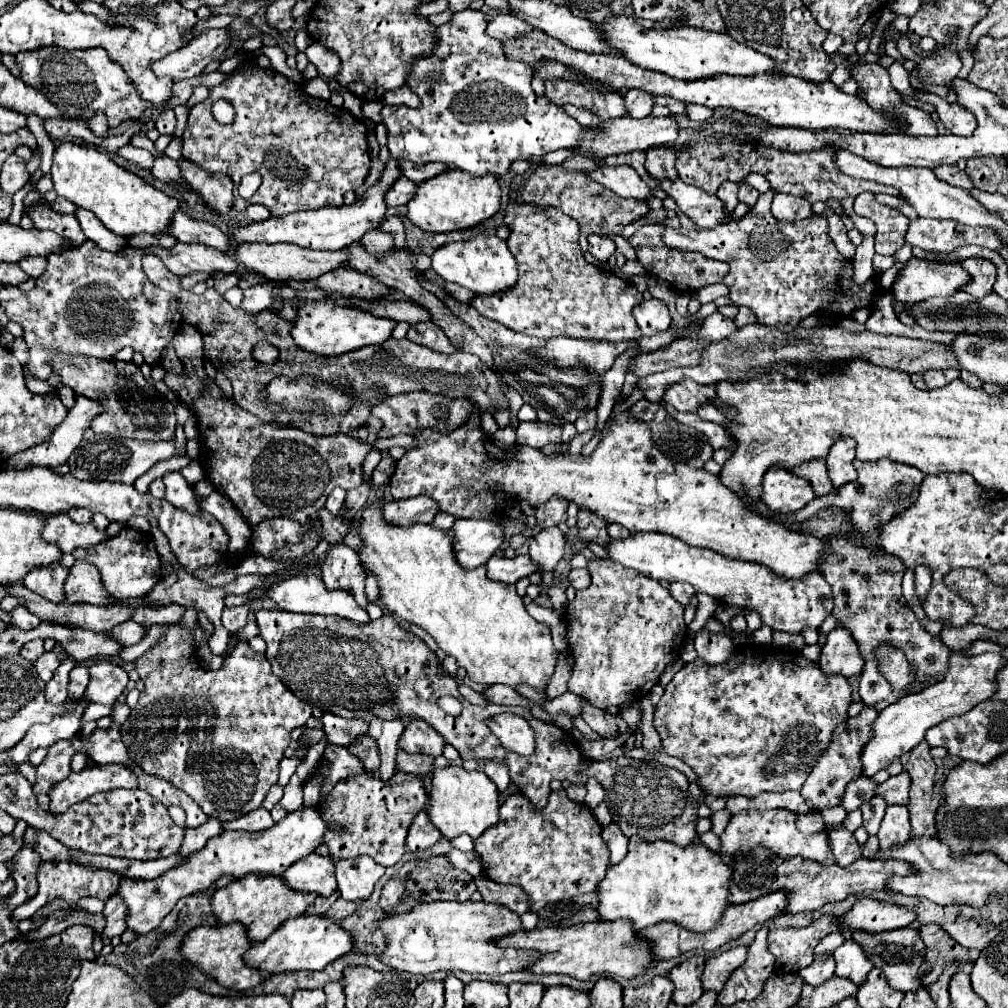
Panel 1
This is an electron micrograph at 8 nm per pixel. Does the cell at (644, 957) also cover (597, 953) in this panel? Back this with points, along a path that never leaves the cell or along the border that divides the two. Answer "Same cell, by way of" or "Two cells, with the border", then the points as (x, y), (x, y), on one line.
Same cell, by way of (620, 956)

